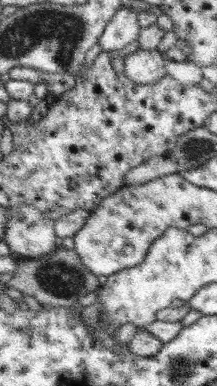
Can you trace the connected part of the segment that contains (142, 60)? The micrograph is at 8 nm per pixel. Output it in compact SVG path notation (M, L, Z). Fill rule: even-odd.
M138 50L124 56L125 76L133 83L151 84L159 81L166 75L161 56L157 50Z

